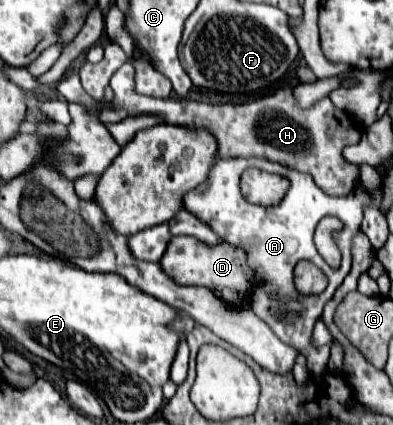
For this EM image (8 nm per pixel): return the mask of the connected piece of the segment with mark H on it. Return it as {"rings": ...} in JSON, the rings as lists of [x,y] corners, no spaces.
{"rings":[[[124,51],[128,53],[128,61],[116,71],[110,80],[110,87],[113,89],[114,101],[112,107],[108,109],[98,109],[100,121],[102,123],[118,123],[128,115],[158,115],[162,117],[162,121],[168,125],[180,125],[180,127],[190,127],[190,129],[204,129],[208,133],[212,133],[212,137],[216,137],[216,145],[218,145],[218,157],[262,157],[268,161],[276,161],[288,169],[300,171],[300,173],[308,173],[314,183],[326,193],[326,195],[348,195],[360,177],[360,165],[348,163],[342,157],[342,149],[346,145],[354,145],[360,141],[362,131],[358,125],[354,125],[346,113],[336,111],[336,107],[332,105],[330,97],[324,97],[320,101],[316,101],[316,105],[308,107],[308,109],[300,109],[296,105],[294,99],[294,91],[282,91],[280,95],[276,95],[276,99],[268,101],[268,107],[248,107],[248,103],[244,105],[208,105],[208,103],[198,103],[198,101],[188,101],[188,99],[154,99],[154,97],[144,97],[140,93],[136,93],[134,87],[134,69],[132,69],[132,61],[134,61],[134,51]]]}

